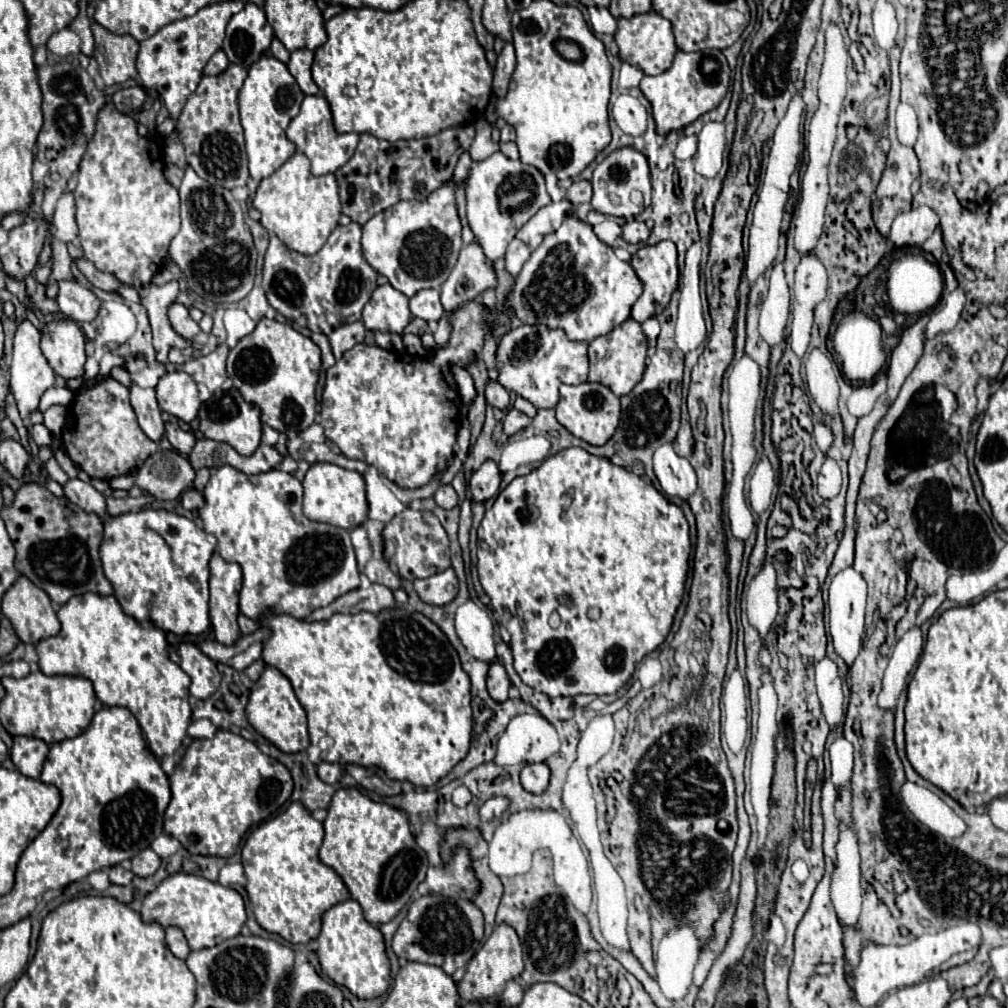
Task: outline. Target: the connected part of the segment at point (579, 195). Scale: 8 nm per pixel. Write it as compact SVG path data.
M574 181L566 191L566 199L572 203L588 203L590 195L590 181Z

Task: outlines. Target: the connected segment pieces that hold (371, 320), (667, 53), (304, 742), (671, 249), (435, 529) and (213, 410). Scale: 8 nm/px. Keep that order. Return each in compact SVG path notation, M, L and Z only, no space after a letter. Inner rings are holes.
M390 283L376 287L362 311L362 321L368 331L402 333L410 319L412 315L408 309L408 297L396 291Z
M650 11L644 15L634 15L628 19L618 19L618 31L614 35L614 41L620 49L620 53L618 53L620 59L642 69L646 75L664 73L670 67L670 63L678 51L670 23L666 19L662 19L662 15L658 15L656 11Z
M266 667L258 681L250 689L250 699L246 705L246 717L250 725L268 741L272 741L280 751L284 753L298 753L306 751L310 745L308 739L308 727L306 727L306 711L302 709L300 701L294 695L294 689L290 681L276 669Z
M660 241L656 245L652 245L652 247L650 245L644 245L632 257L630 265L636 271L636 275L642 281L642 285L644 285L642 295L632 305L630 317L634 321L638 321L638 323L644 323L646 319L650 319L654 315L660 315L668 307L672 293L678 289L678 275L680 273L678 273L678 251L676 251L676 245L670 243L670 241Z
M406 507L402 513L398 513L384 529L386 539L386 559L398 567L400 577L414 581L424 579L430 575L436 575L450 567L450 547L448 547L448 535L444 527L440 525L438 517L430 511L414 511Z
M238 389L214 393L200 407L198 421L200 421L200 431L204 433L204 437L214 439L214 441L224 441L224 443L232 445L240 455L252 455L256 451L256 447L260 445L260 435L262 435L260 409L256 405L244 401L244 397L240 395Z

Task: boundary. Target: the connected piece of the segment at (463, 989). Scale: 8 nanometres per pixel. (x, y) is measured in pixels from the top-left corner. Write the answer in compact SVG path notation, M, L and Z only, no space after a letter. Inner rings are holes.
M498 925L494 929L494 933L490 935L490 939L482 945L482 949L468 963L466 975L458 983L458 993L466 1001L482 1001L482 999L500 995L502 993L502 987L506 987L506 983L510 979L518 977L522 971L524 971L522 945L520 945L520 939L516 935L516 931L512 927Z

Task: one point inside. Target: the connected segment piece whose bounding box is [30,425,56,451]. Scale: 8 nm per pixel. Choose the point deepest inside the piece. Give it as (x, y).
(41, 435)

